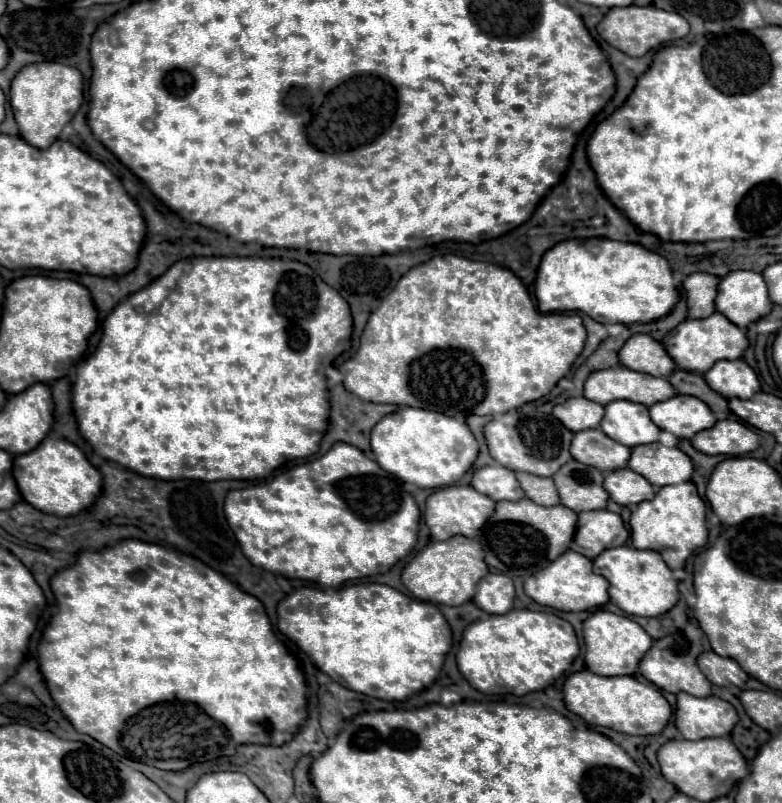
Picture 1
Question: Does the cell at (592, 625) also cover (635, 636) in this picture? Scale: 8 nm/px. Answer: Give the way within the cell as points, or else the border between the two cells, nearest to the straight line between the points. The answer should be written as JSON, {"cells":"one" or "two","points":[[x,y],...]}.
{"cells":"one","points":[[611,618],[634,630]]}

